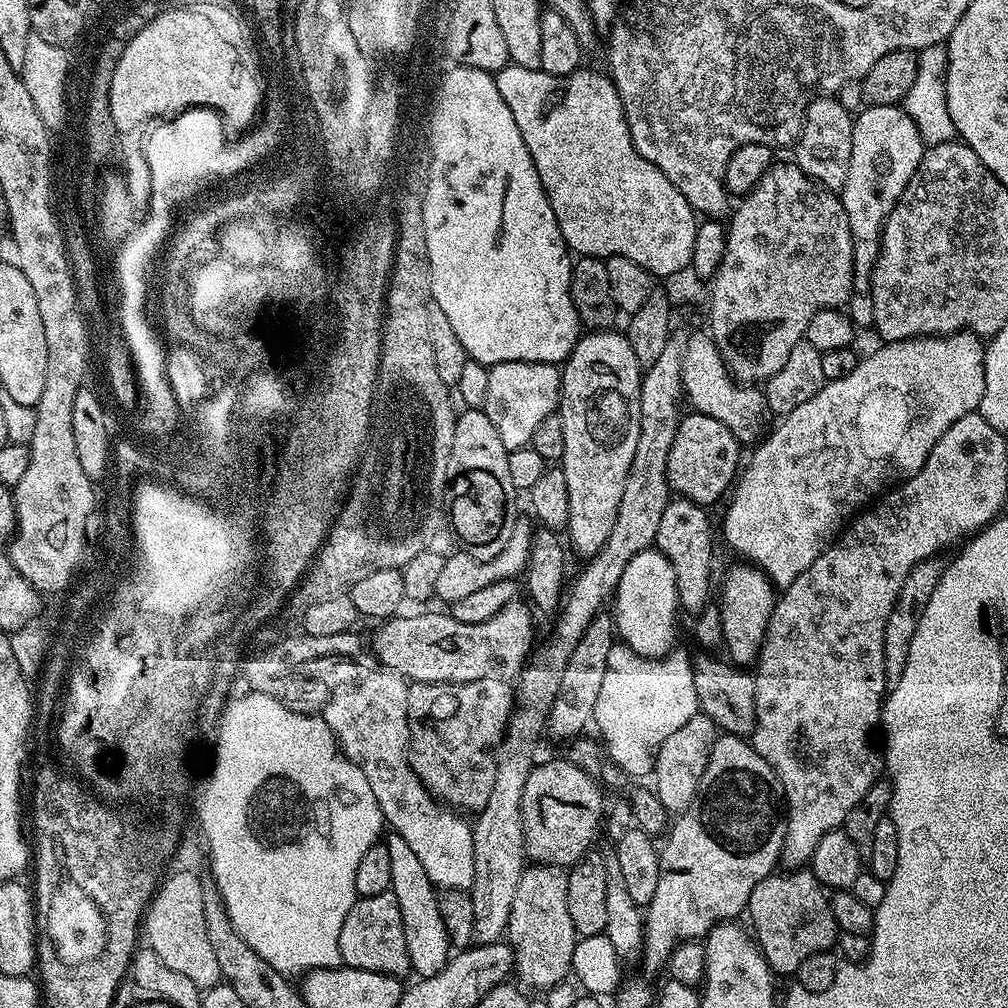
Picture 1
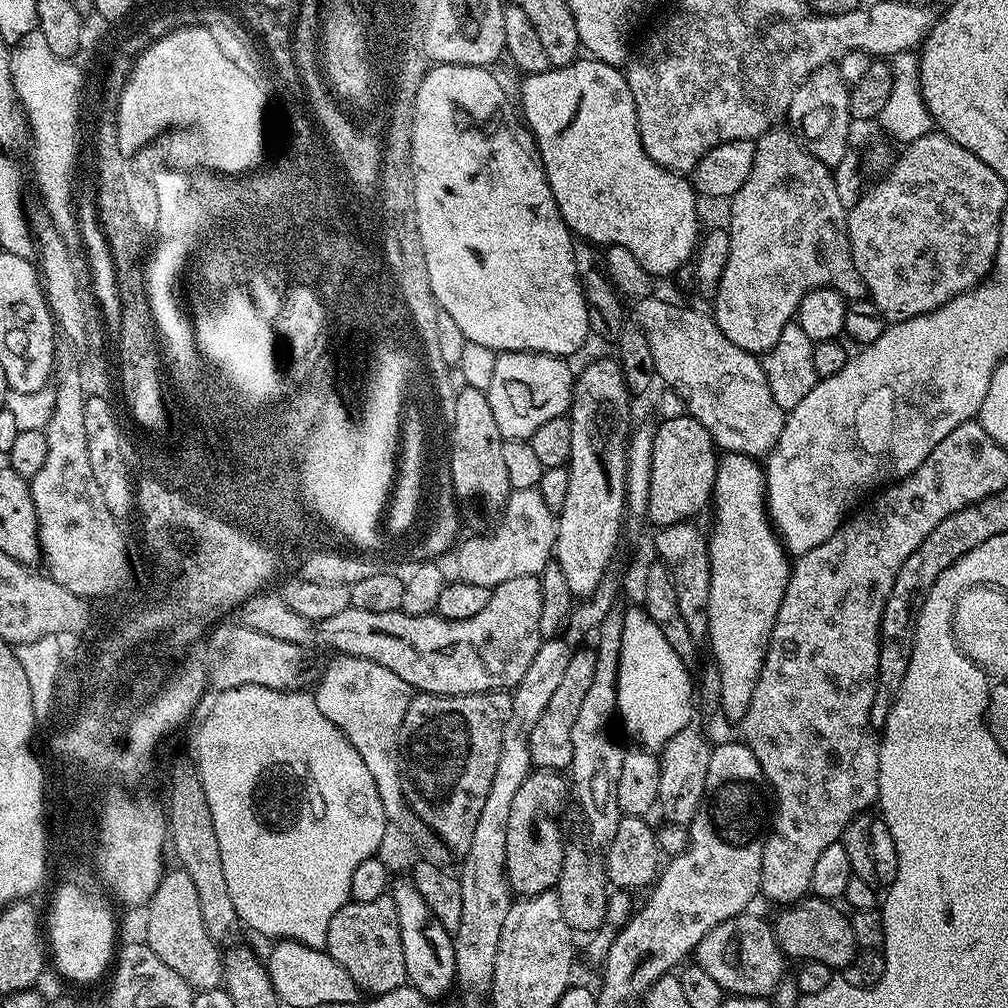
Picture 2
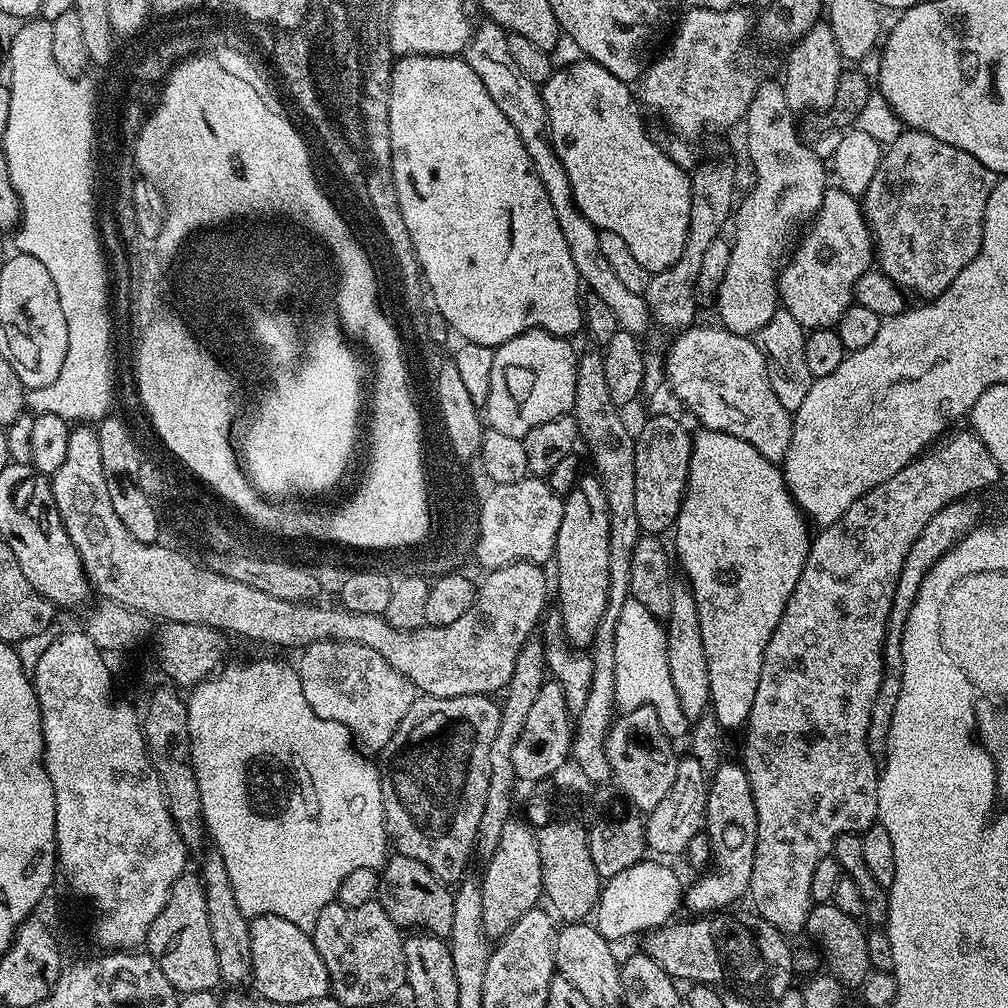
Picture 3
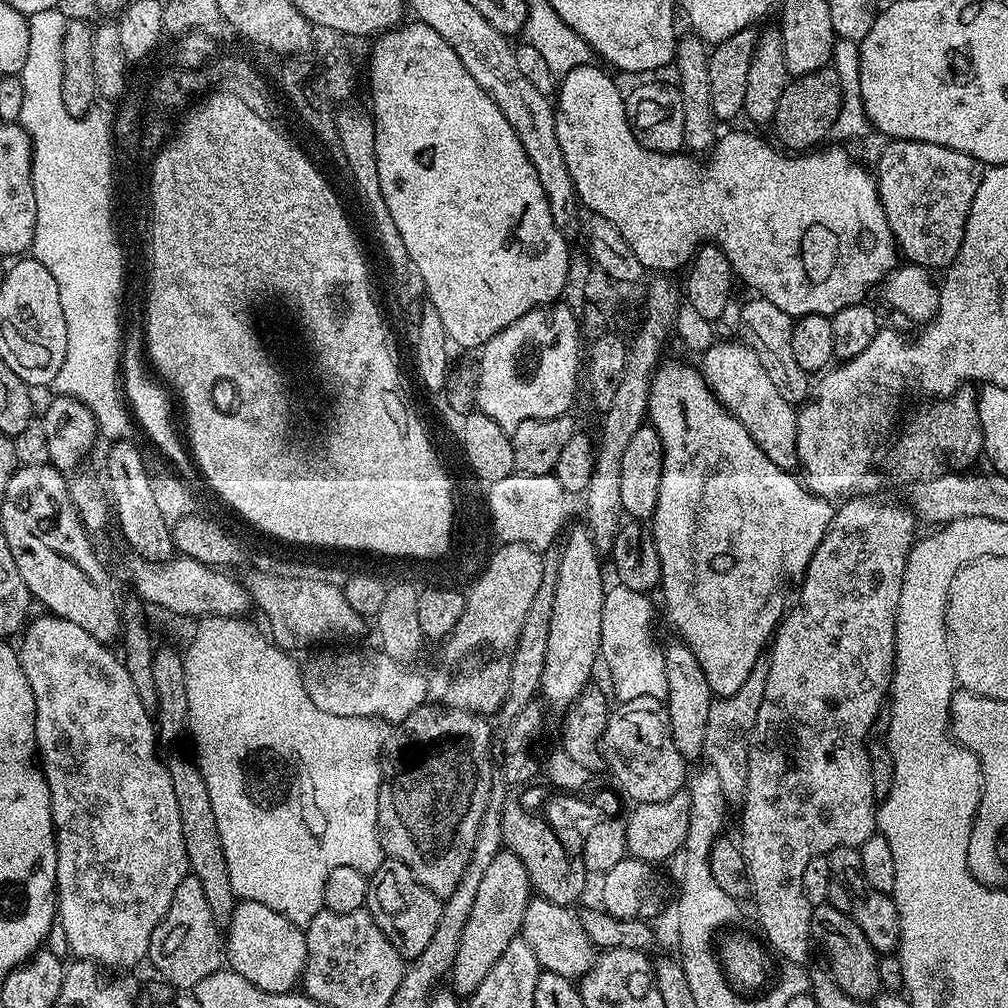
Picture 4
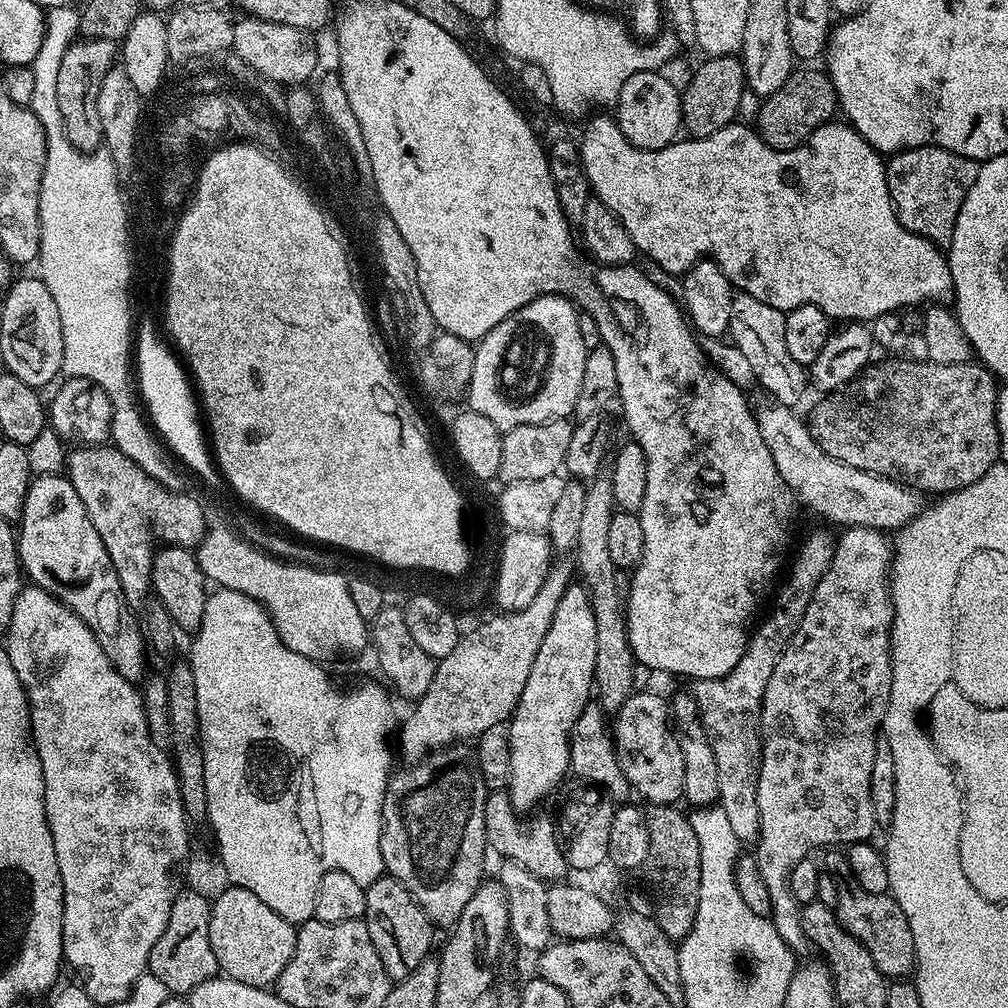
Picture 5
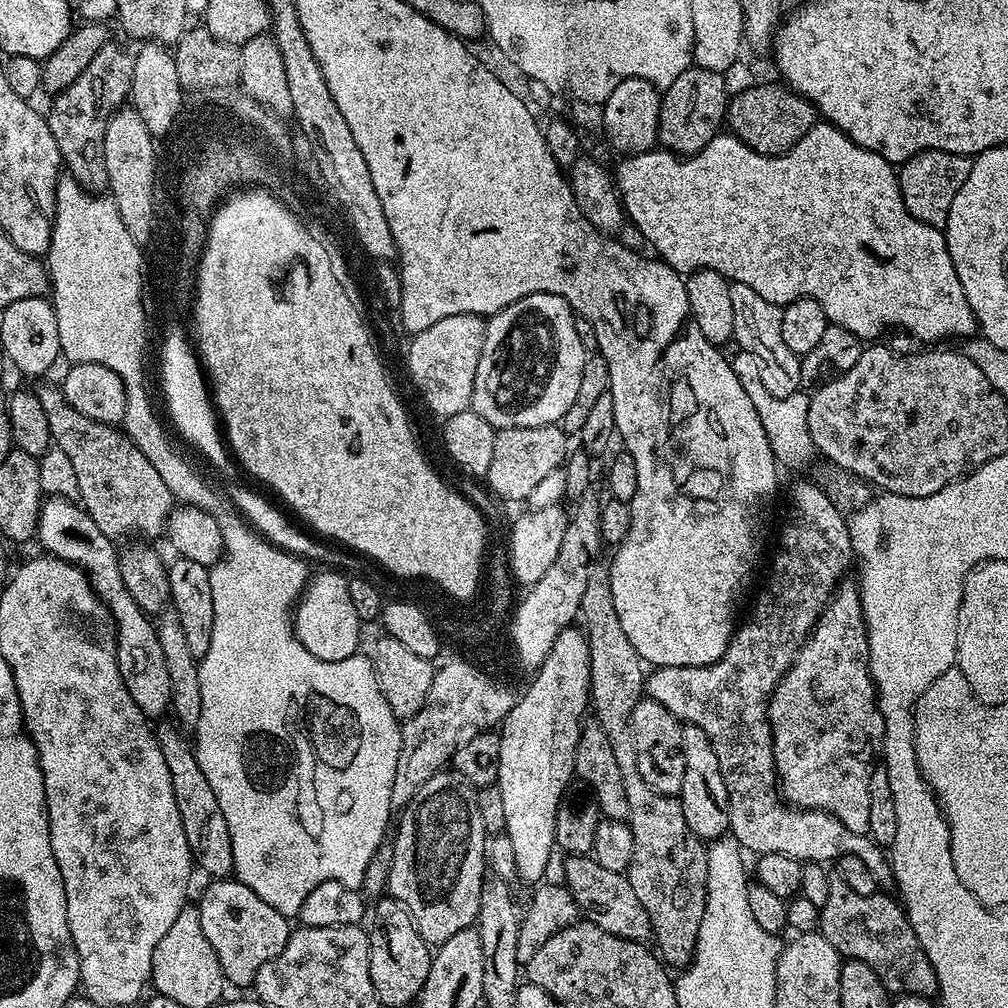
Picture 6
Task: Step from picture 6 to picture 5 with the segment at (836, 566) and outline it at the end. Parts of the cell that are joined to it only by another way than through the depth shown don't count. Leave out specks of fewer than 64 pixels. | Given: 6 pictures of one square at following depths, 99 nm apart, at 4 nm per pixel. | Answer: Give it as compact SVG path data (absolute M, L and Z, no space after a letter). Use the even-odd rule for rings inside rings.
M810 533L801 542L792 565L791 560L787 565L786 575L783 577L784 585L775 589L776 597L774 592L768 617L764 621L761 619L753 627L742 658L738 658L738 666L734 666L734 670L730 670L730 674L722 678L695 681L690 688L692 697L700 708L700 721L704 724L704 732L714 750L714 762L718 762L718 806L726 810L726 819L741 842L755 841L760 835L756 783L760 773L760 707L766 694L766 682L770 682L770 674L774 674L774 666L784 645L790 642L792 632L798 626L814 594L814 586L818 586L822 574L826 574L830 566L833 547L833 533Z

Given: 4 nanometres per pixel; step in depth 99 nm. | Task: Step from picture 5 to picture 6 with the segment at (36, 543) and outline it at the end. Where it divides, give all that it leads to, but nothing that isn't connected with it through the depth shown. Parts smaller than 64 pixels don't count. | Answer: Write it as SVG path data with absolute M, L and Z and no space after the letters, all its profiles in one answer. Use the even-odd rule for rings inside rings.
M49 496L40 505L40 521L35 539L40 540L44 547L41 549L47 555L75 564L87 573L97 596L113 616L118 674L122 674L122 682L126 690L130 690L130 698L134 698L138 710L142 710L144 716L163 717L172 707L170 673L166 670L155 623L144 615L138 602L130 598L130 590L126 590L126 582L122 582L120 557L117 545L112 545L115 544L113 537L102 534L102 530L94 526L94 518L90 518L90 514L76 500Z

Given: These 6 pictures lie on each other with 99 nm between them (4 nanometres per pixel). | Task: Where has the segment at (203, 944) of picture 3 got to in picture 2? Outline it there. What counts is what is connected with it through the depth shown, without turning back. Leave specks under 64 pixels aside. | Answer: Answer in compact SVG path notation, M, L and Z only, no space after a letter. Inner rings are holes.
M182 870L175 871L165 871L162 882L158 882L158 890L154 890L152 901L146 905L148 917L144 920L143 939L150 946L150 950L154 950L154 954L158 954L158 958L162 958L162 962L166 962L166 966L170 966L170 970L174 970L180 977L186 978L186 982L193 990L205 992L211 988L221 987L224 978L221 949L216 941L210 938L210 934L206 934L206 922L202 922L202 909L198 906L198 893L194 887L194 881L190 879L190 874L186 874Z

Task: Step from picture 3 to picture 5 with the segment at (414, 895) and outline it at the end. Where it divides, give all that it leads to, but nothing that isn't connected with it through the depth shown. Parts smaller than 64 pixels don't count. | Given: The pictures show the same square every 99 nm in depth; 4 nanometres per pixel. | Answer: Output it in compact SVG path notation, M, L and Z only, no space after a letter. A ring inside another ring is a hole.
M385 874L367 885L363 919L370 930L374 950L378 950L378 958L382 958L382 966L386 966L393 981L409 976L433 951L434 925L401 880Z

